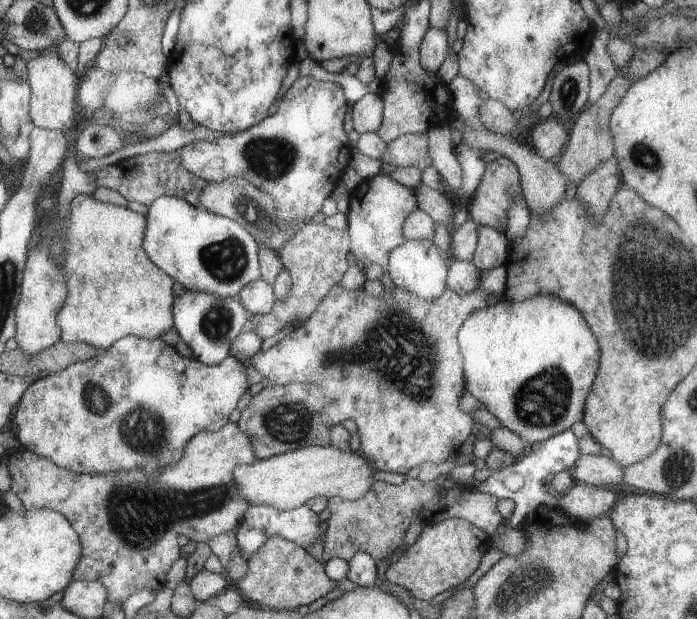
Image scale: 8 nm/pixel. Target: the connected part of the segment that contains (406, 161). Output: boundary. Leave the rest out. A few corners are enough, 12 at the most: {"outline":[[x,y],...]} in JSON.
{"outline":[[405,134],[387,144],[381,164],[431,166],[427,134]]}

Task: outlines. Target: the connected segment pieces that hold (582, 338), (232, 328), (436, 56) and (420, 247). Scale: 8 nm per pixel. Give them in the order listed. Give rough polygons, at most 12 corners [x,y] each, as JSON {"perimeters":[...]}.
{"perimeters":[[[545,294],[471,312],[465,392],[541,446],[581,422],[599,342]],[[183,292],[173,328],[191,358],[219,366],[249,312],[235,300]],[[429,28],[419,64],[435,76],[447,58],[447,32]],[[427,240],[389,252],[395,288],[425,302],[447,290],[449,258]]]}

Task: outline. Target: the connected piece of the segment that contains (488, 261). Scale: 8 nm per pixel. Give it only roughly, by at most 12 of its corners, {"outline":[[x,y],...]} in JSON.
{"outline":[[477,228],[473,264],[479,270],[503,266],[509,240],[493,228]]}

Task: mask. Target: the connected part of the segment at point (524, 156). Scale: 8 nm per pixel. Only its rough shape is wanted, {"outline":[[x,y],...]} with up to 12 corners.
{"outline":[[457,74],[449,82],[461,142],[499,152],[517,166],[531,218],[545,218],[565,198],[565,174],[515,136],[479,120],[479,88]]}

